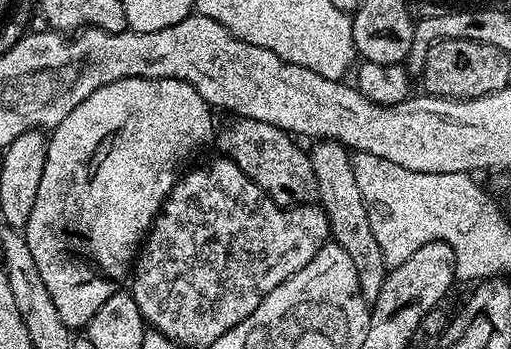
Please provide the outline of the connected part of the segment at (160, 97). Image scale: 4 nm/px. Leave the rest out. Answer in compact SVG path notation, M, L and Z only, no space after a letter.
M125 78L93 90L77 110L69 110L61 123L50 129L41 187L23 235L61 322L70 330L86 329L105 298L128 279L147 232L184 171L183 163L210 136L212 139L211 115L211 105L185 82Z

